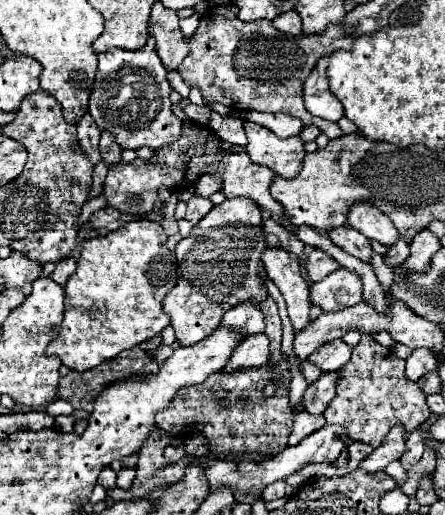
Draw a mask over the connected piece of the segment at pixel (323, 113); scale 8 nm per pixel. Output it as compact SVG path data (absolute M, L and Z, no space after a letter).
M326 57L320 59L314 71L310 73L310 77L306 79L304 103L312 115L336 123L340 117L344 117L344 107L338 101L338 97L330 91L330 83L326 77L326 65L328 65L328 59Z

